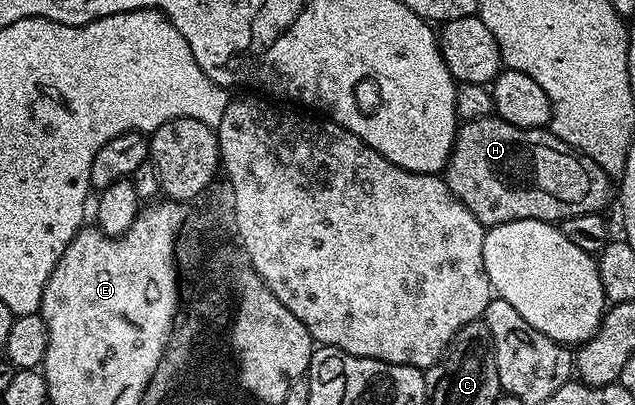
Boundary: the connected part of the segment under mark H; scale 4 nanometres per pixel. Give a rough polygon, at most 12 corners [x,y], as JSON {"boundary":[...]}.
{"boundary":[[458,128],[443,176],[486,227],[604,210],[611,178],[548,128]]}

